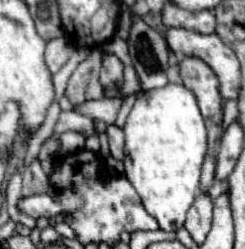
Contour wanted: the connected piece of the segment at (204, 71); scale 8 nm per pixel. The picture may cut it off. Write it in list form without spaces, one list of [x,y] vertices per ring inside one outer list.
[[[184,57],[180,61],[180,75],[184,85],[196,95],[198,107],[202,111],[202,117],[206,121],[208,129],[208,153],[202,167],[202,181],[200,191],[210,191],[214,185],[214,167],[222,137],[222,97],[218,91],[218,79],[214,71],[196,57]]]

